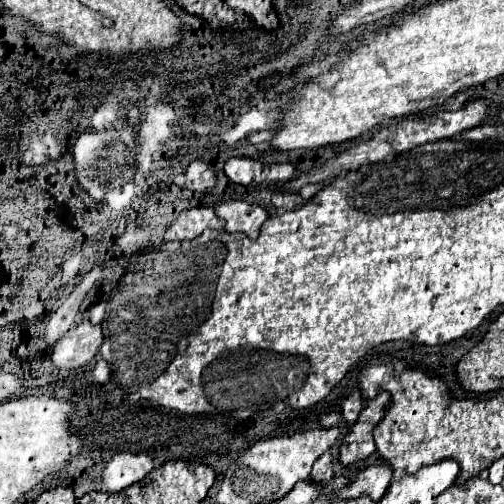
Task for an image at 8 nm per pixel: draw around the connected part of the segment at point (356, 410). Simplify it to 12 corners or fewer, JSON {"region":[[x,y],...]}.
{"region":[[361,391],[343,401],[343,419],[353,423],[363,409]]}

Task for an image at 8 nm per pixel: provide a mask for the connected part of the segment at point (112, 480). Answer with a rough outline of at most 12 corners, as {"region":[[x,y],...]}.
{"region":[[119,453],[103,465],[107,493],[141,481],[153,463],[147,455]]}

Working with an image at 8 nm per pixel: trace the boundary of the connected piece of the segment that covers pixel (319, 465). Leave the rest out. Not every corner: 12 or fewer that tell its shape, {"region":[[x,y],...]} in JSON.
{"region":[[323,453],[311,471],[311,479],[333,479],[333,457]]}

